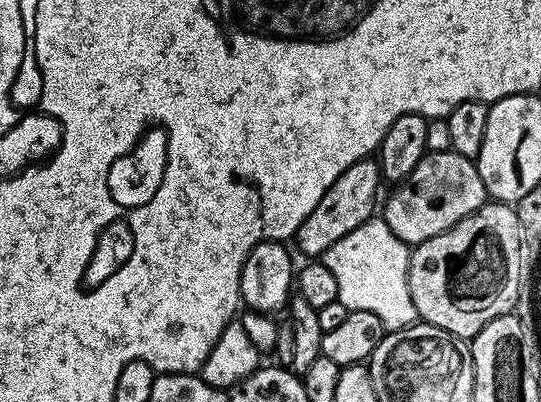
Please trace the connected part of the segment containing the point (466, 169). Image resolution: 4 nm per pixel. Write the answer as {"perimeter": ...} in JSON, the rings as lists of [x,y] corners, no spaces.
{"perimeter":[[[428,151],[413,167],[413,171],[394,186],[387,206],[381,209],[383,222],[409,247],[441,235],[461,219],[477,212],[488,204],[487,188],[474,160],[460,153],[432,153]]]}

